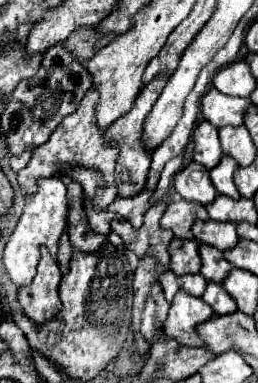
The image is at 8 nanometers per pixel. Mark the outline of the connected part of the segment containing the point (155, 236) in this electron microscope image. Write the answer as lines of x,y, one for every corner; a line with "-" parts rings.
166,203
152,205
146,215
144,215
144,225
136,229
134,233
126,233
126,221
116,221
112,223
112,231
122,237
124,245
128,251
134,251
140,259
142,257
154,257
158,259
160,265
168,265
170,255
168,255
168,245
174,235
170,231
164,231
160,227
160,217
166,211

